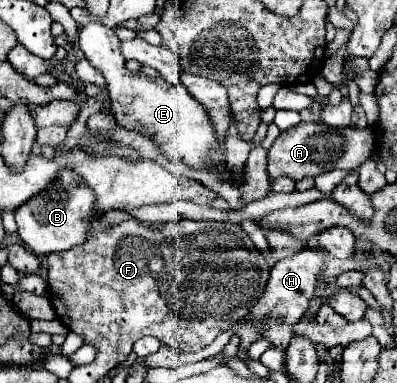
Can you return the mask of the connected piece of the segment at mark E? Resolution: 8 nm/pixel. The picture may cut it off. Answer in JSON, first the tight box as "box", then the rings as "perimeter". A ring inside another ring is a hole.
{"box":[78,22,218,172],"perimeter":[[[102,22],[86,24],[80,30],[78,38],[80,50],[84,52],[86,60],[106,78],[112,100],[112,114],[120,126],[128,130],[142,128],[142,132],[150,134],[152,140],[160,146],[162,152],[168,154],[172,162],[186,162],[190,166],[218,172],[214,168],[208,168],[206,164],[206,154],[214,146],[212,122],[208,120],[202,104],[198,104],[182,84],[172,86],[162,78],[148,78],[144,74],[128,72],[120,54],[120,40],[114,34],[114,28],[108,28]]]}

